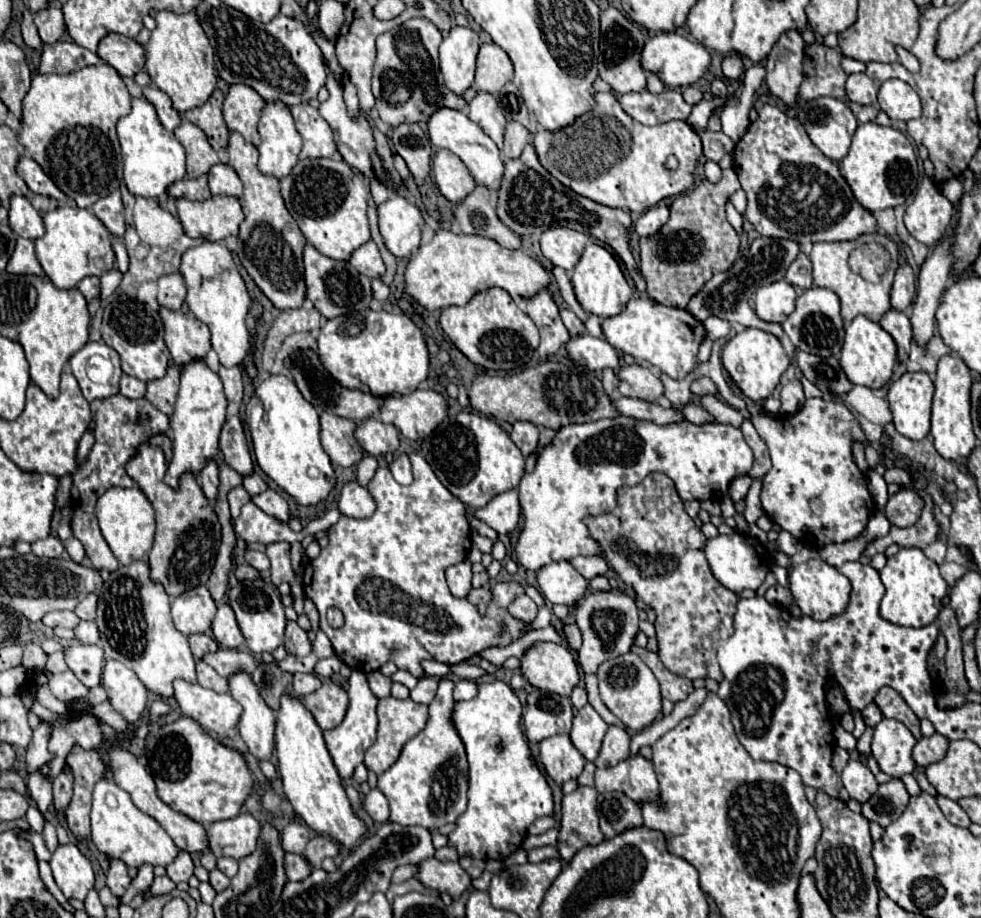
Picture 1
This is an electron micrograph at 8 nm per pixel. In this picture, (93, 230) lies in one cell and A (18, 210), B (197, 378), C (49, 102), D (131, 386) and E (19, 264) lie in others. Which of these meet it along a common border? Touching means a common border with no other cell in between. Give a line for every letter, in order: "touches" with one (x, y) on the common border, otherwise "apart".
A: touches (44, 229)
B: apart
C: touches (81, 207)
D: apart
E: touches (38, 260)

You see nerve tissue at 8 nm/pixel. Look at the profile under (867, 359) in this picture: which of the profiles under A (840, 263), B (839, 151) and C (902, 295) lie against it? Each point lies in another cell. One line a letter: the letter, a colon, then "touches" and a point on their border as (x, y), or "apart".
A: touches (865, 316)
B: apart
C: apart

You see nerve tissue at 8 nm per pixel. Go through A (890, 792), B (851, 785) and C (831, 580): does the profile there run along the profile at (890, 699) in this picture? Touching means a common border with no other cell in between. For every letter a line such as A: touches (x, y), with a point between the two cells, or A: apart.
A: apart
B: apart
C: apart

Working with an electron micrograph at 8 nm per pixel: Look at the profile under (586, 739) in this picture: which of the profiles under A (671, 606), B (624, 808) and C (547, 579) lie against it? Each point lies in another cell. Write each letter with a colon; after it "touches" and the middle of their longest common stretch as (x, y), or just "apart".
A: apart
B: apart
C: apart

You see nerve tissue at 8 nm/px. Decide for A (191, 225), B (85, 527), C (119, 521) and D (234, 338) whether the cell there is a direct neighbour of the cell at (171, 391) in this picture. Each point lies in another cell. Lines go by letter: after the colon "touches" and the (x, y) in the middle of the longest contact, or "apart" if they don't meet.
A: apart
B: touches (156, 407)
C: apart
D: apart

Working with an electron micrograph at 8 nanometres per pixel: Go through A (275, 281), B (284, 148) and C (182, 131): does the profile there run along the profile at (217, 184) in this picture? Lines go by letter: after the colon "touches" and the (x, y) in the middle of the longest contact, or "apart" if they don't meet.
A: touches (238, 177)
B: apart
C: touches (212, 166)

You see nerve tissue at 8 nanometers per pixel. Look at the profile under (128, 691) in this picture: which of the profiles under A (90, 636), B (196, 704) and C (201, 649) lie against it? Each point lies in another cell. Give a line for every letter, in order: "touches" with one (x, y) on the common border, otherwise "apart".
A: apart
B: apart
C: apart

